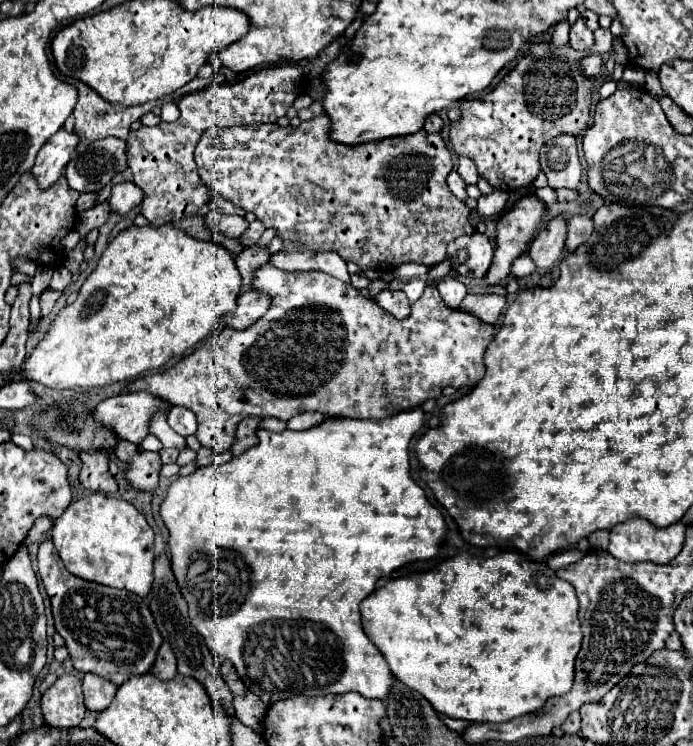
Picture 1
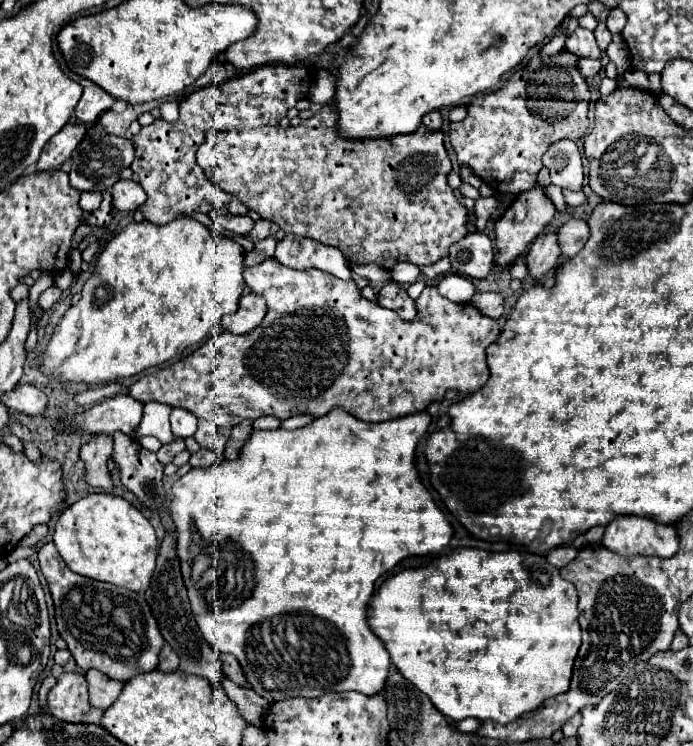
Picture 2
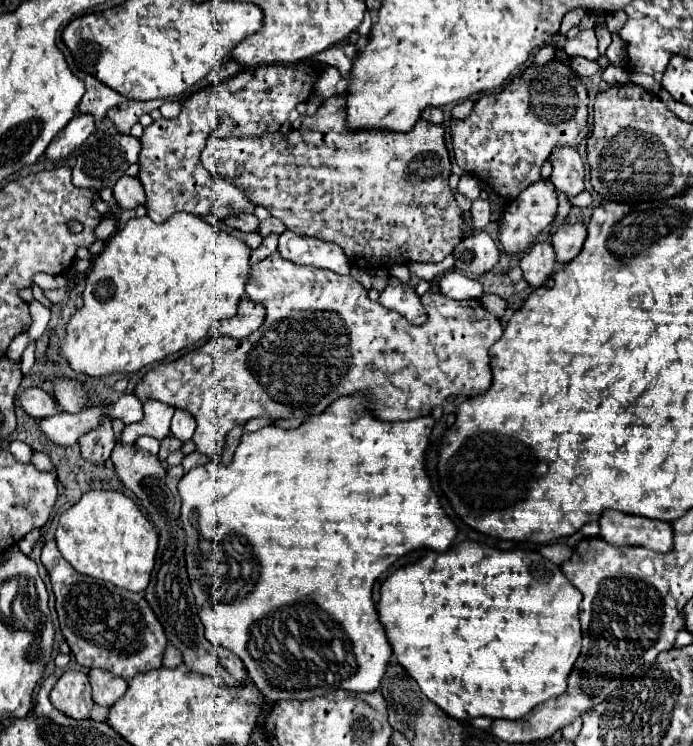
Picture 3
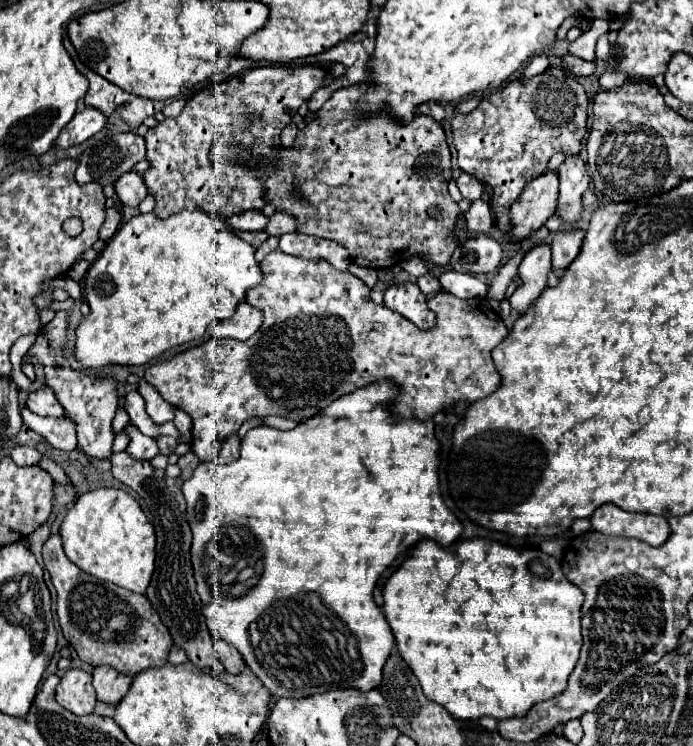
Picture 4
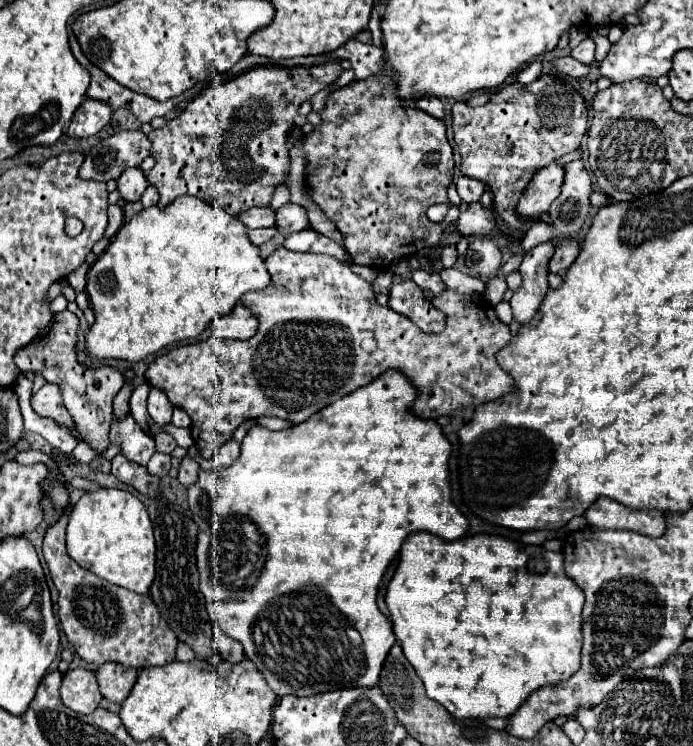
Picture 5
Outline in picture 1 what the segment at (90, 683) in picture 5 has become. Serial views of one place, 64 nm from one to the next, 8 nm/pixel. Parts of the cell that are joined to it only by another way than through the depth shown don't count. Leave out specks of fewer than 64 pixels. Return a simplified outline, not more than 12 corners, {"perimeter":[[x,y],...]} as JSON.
{"perimeter":[[64,674],[40,700],[44,722],[76,728],[84,718],[82,680]]}

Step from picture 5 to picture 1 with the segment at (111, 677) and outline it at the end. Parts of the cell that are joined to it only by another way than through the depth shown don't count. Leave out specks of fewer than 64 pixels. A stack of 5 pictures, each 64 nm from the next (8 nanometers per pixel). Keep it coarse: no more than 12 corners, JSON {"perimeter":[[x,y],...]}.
{"perimeter":[[84,674],[88,710],[110,706],[116,686],[96,674]]}

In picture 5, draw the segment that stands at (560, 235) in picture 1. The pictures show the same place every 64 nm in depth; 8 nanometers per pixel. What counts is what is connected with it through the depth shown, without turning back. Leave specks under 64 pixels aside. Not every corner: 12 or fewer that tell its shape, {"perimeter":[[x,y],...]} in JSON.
{"perimeter":[[554,244],[532,248],[520,264],[522,286],[510,300],[520,324],[548,290]]}

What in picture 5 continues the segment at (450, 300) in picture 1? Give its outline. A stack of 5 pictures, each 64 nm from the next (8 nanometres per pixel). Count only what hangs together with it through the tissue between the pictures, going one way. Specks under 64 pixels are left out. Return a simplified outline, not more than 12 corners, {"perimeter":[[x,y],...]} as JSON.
{"perimeter":[[444,268],[440,278],[448,290],[460,294],[482,294],[480,278]]}

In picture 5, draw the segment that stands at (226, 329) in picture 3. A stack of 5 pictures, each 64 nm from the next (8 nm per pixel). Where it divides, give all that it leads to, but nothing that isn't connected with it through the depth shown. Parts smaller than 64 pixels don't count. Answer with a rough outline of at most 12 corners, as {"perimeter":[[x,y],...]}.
{"perimeter":[[238,304],[216,318],[214,336],[246,340],[258,330],[256,316]]}

